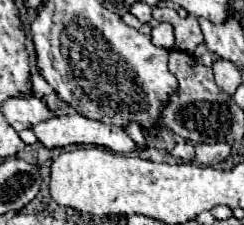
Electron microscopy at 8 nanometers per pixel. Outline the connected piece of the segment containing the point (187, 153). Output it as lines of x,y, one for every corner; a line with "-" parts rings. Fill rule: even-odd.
187,141
185,145
177,145
171,153
173,153
175,157
181,157
183,161
193,161
193,159
195,159
195,145

